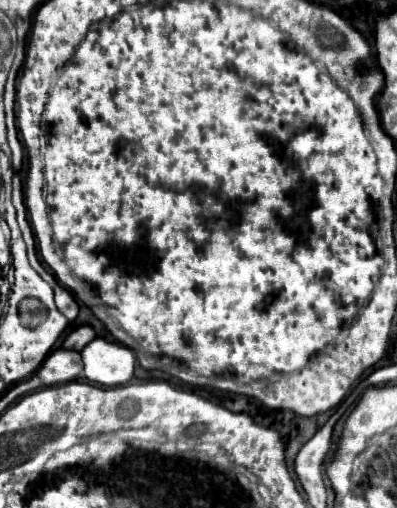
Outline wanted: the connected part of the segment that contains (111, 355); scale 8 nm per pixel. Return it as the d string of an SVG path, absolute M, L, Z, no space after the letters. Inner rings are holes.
M100 337L82 349L82 359L86 379L92 383L102 383L104 387L124 385L134 375L134 351Z

